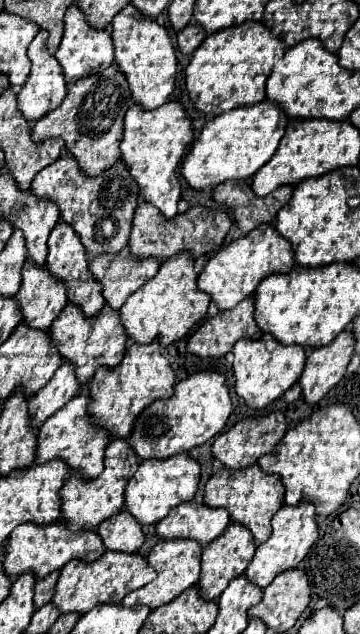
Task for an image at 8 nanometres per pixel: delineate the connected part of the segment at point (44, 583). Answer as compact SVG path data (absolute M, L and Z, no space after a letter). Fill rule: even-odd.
M53 571L49 577L37 579L37 583L35 583L35 599L33 599L37 609L41 609L45 603L51 601L51 597L53 597L53 587L55 587L59 575L61 575L59 571Z

